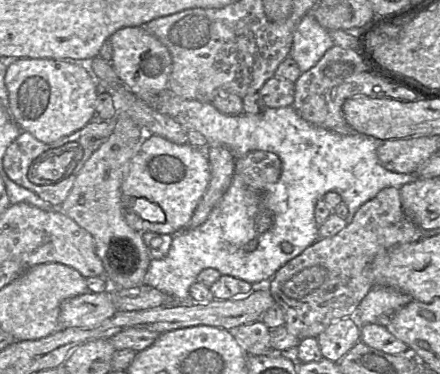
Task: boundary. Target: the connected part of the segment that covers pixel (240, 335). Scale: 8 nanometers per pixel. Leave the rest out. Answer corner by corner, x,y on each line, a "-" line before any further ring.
261,320
234,327
229,331
248,355
277,353
271,349
271,330

